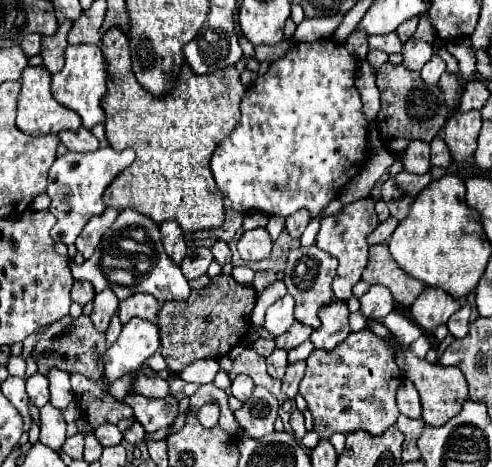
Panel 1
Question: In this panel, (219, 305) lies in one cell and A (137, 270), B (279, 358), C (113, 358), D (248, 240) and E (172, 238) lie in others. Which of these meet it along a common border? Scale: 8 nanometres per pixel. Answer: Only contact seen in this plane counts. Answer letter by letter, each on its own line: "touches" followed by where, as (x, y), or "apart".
A: touches (178, 301)
B: apart
C: touches (159, 336)
D: apart
E: apart

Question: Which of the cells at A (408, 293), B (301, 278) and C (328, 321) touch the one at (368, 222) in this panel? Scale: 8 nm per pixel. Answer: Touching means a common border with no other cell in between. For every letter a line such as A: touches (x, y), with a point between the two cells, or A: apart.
A: touches (366, 263)
B: touches (336, 267)
C: touches (339, 299)

